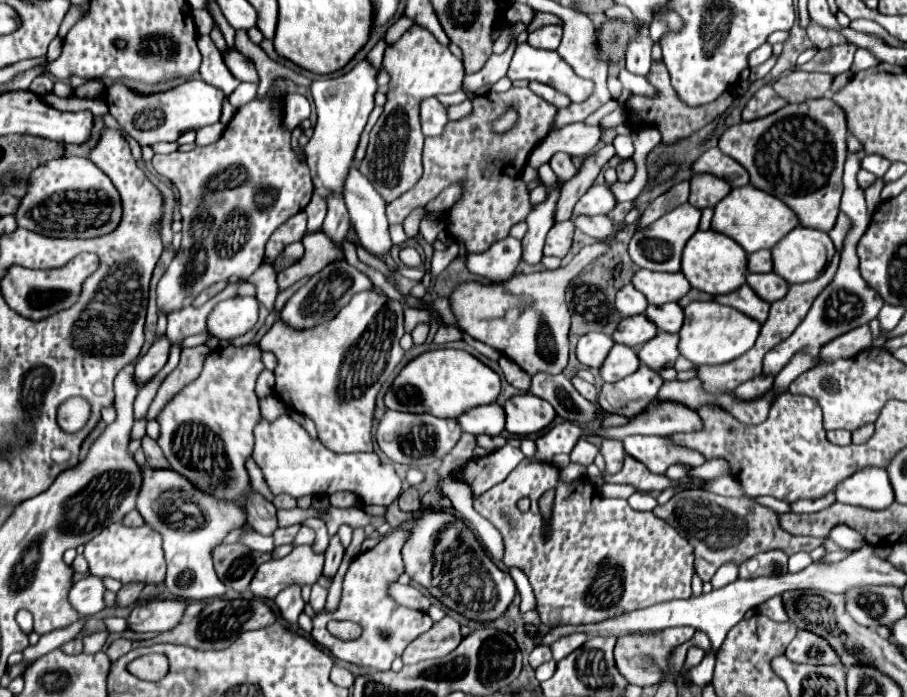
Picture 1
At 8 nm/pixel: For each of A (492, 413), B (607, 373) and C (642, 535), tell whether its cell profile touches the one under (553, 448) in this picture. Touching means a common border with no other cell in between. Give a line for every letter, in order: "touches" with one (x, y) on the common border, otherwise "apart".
A: apart
B: apart
C: touches (540, 461)

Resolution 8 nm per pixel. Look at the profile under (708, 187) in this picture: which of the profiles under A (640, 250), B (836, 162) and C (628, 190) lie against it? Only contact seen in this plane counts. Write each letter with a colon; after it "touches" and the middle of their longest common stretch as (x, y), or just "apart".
A: touches (694, 206)
B: apart
C: apart

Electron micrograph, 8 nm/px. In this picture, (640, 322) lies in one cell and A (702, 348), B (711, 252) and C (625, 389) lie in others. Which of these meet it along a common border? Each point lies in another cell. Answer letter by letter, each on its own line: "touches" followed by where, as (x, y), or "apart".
A: apart
B: apart
C: apart

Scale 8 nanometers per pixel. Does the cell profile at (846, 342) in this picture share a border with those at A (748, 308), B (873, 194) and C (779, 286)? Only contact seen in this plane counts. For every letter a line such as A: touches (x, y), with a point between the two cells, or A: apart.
A: apart
B: apart
C: apart

